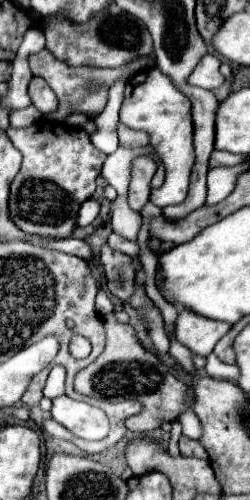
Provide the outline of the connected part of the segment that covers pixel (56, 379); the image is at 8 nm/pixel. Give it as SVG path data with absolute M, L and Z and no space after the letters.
M53 366L49 372L49 378L47 378L47 384L43 388L43 396L57 398L63 394L63 386L65 386L65 368Z

